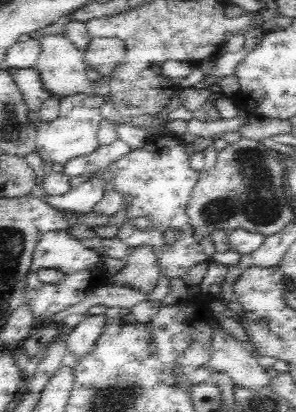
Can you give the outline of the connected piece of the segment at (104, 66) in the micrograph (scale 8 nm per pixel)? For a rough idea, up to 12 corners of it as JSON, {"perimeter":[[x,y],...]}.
{"perimeter":[[117,38],[89,40],[83,50],[88,68],[109,79],[123,61]]}

